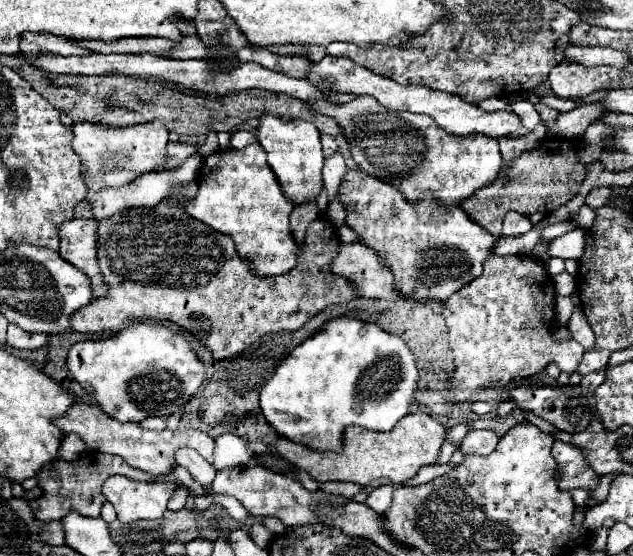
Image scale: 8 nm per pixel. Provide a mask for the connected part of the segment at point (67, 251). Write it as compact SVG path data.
M68 220L60 226L60 256L82 270L92 284L92 298L106 296L106 284L96 264L96 228L98 220Z

